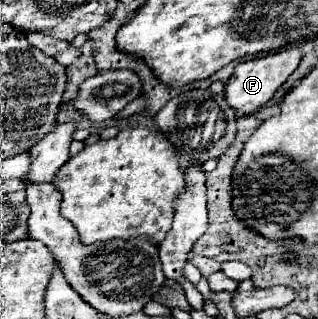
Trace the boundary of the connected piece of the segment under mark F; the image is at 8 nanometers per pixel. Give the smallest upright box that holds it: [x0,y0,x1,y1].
[224,48,302,116]

